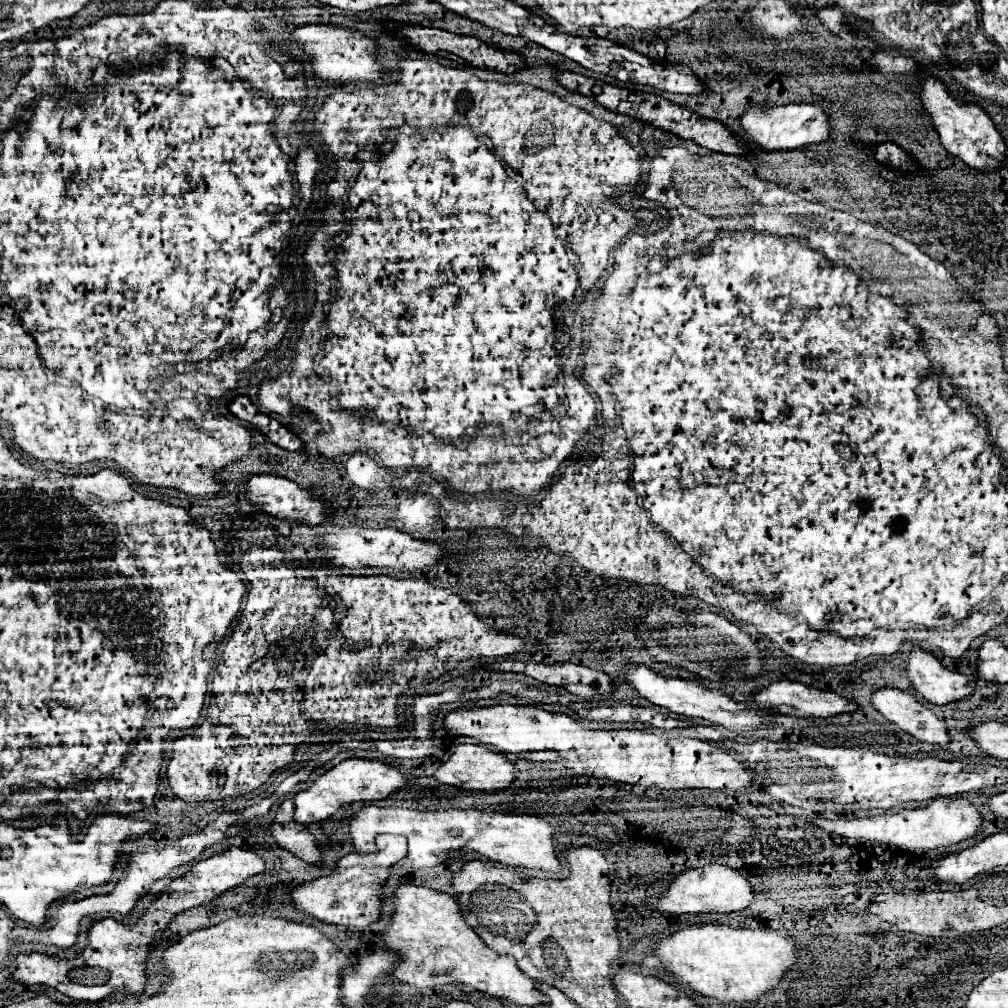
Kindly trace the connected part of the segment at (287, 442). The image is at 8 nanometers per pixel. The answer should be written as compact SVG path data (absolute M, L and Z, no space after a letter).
M288 429L286 431L262 431L262 433L282 449L288 449L288 451L302 451L304 449L304 443Z

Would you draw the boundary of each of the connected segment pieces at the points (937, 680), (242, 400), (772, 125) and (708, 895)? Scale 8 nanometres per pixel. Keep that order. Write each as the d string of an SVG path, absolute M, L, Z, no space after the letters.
M918 647L910 653L908 677L914 685L914 691L928 703L936 705L964 701L974 693L974 685L978 681L976 675L950 671L934 653Z
M238 397L238 399L234 399L232 405L230 405L230 411L232 411L238 419L248 421L248 423L250 423L250 415L254 415L254 413L248 411L248 397Z
M794 103L794 105L782 105L782 107L762 107L762 109L748 109L740 117L740 125L758 147L768 151L786 151L786 149L800 149L804 145L812 143L824 143L830 141L830 115L820 105L810 103Z
M710 863L700 869L690 869L690 871L684 871L682 875L676 875L672 885L666 889L664 897L648 899L646 907L660 909L660 911L674 913L674 915L732 913L732 911L744 911L746 907L750 907L752 899L754 899L754 889L742 873L738 873L726 865Z

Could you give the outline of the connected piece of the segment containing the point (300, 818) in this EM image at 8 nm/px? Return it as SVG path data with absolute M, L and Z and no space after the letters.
M346 759L340 765L336 765L334 769L320 773L318 781L312 783L310 789L300 791L294 797L294 805L296 805L294 821L304 823L304 825L326 821L326 819L332 819L344 805L350 805L356 801L384 801L384 799L392 797L394 793L398 793L400 789L410 787L410 785L412 785L412 781L408 779L408 775L400 773L396 767L390 767L380 761Z

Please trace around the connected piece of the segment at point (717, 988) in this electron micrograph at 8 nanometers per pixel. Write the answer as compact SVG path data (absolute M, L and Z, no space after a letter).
M690 925L660 941L656 955L680 981L680 989L718 1001L750 1003L774 991L784 975L800 965L796 945L778 931L734 929L728 925Z

